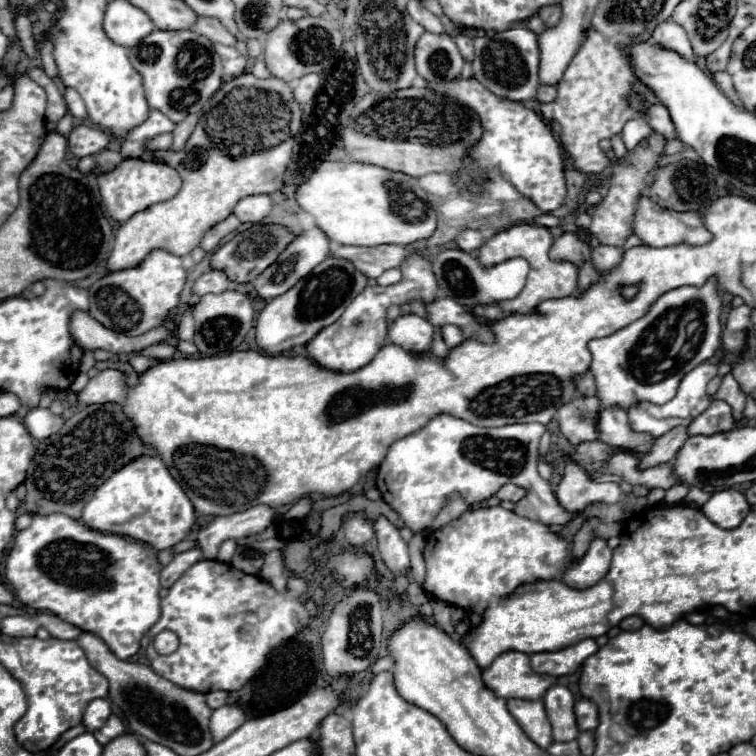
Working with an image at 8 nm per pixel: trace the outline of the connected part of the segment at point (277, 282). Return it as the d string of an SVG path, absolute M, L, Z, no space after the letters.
M313 227L309 231L303 231L301 235L297 235L289 247L285 247L285 251L277 257L277 261L273 265L269 265L257 279L255 279L255 289L263 299L273 299L285 291L289 291L299 279L303 279L305 275L309 275L325 257L329 255L329 239L327 235L319 229Z

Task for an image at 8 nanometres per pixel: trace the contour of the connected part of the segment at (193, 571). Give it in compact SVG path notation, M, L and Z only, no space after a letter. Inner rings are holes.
M199 561L195 563L173 587L169 589L167 597L161 601L161 617L159 621L149 629L149 637L157 635L163 629L169 629L177 633L179 637L179 649L171 655L161 655L155 651L153 645L147 647L147 659L155 673L161 677L177 683L179 687L191 689L191 691L237 691L251 679L268 660L268 655L273 647L277 647L281 641L287 641L295 637L303 627L307 627L311 615L305 607L297 605L297 579L289 579L287 593L279 595L267 581L247 575L243 571L233 569L227 563L221 561Z

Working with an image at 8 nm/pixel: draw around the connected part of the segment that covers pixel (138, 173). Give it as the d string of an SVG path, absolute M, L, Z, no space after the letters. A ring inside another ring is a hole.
M125 159L111 173L97 175L97 185L99 185L101 199L107 207L109 217L119 221L119 223L125 223L131 215L135 215L135 213L139 213L139 211L143 211L155 203L161 203L161 201L175 197L177 191L181 189L181 177L173 167L169 167L165 163Z

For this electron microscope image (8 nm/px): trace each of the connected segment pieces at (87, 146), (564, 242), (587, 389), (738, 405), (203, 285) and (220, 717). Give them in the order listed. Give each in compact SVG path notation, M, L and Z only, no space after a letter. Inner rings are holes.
M79 125L69 135L69 149L75 157L97 155L109 143L109 137L101 129L93 129L87 125Z
M573 231L573 233L563 233L559 239L555 239L549 255L551 259L557 259L557 261L571 261L575 265L581 265L585 259L589 259L591 251L585 237Z
M585 373L579 381L577 381L577 395L595 395L595 383L593 383L593 375Z
M731 373L723 377L721 387L719 387L719 391L715 393L715 399L721 399L721 401L725 401L727 405L731 405L735 419L741 419L741 417L743 417L745 395L743 395L743 391L739 389L739 383L733 379Z
M207 271L203 273L195 285L193 285L193 293L203 297L207 293L221 293L225 289L229 289L233 283L229 279L225 279L225 275L221 275L221 271Z
M223 705L219 709L213 711L211 715L211 735L213 735L213 741L221 741L225 739L227 735L231 735L237 727L241 727L241 723L247 721L247 713L241 705Z

